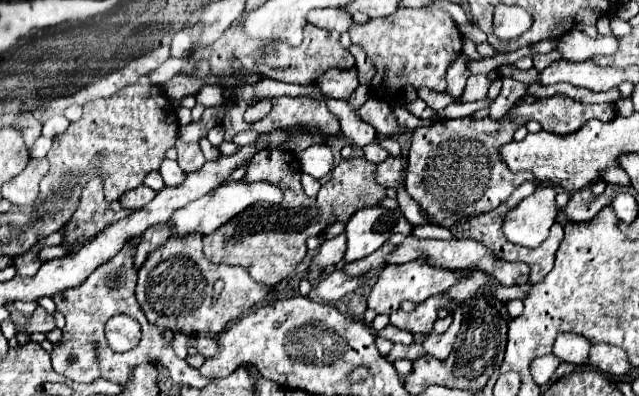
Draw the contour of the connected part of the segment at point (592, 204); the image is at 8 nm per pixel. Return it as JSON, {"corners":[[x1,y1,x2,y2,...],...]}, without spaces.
{"corners":[[609,183,601,195,593,195,589,187,573,193,569,203,565,205,565,213,569,221,591,221,605,205,611,205,617,195,617,185]]}

